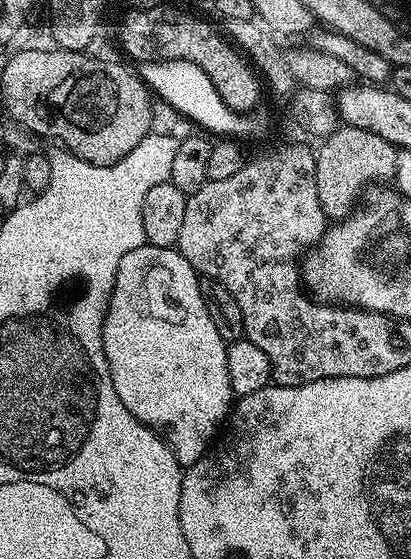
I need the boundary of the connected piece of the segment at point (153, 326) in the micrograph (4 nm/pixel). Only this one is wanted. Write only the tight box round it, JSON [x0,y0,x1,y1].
[102,245,235,467]

